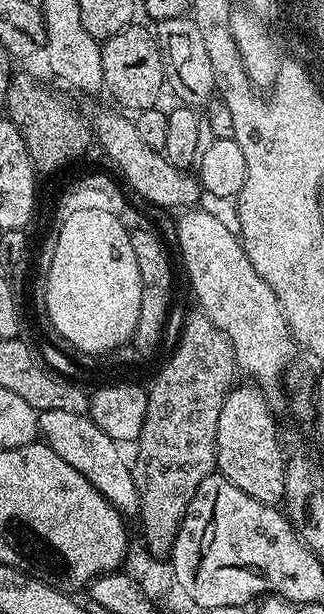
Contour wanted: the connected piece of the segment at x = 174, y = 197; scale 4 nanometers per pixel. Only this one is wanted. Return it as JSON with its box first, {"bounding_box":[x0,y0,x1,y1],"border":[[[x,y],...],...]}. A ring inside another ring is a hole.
{"bounding_box":[96,110,200,210],"border":[[[118,110],[113,111],[99,118],[98,128],[96,124],[96,140],[97,143],[98,140],[102,143],[107,158],[112,163],[118,164],[124,184],[126,179],[125,187],[131,193],[134,191],[140,199],[155,204],[153,207],[158,210],[174,210],[177,204],[197,205],[198,196],[200,197],[200,185],[197,179],[189,171],[169,164],[159,149],[147,146],[140,138],[140,134],[136,134],[136,126],[129,115]]]}

